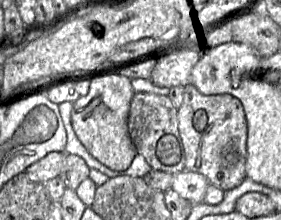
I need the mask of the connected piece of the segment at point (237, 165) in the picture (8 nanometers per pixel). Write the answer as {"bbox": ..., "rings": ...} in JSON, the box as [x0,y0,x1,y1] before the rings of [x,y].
{"bbox":[178,84,247,192],"rings":[[[193,84],[184,87],[183,102],[178,108],[178,131],[182,140],[185,154],[185,170],[202,174],[206,177],[209,184],[212,184],[224,192],[240,186],[246,179],[246,160],[247,160],[247,120],[242,103],[230,94],[204,95],[197,90]]]}

